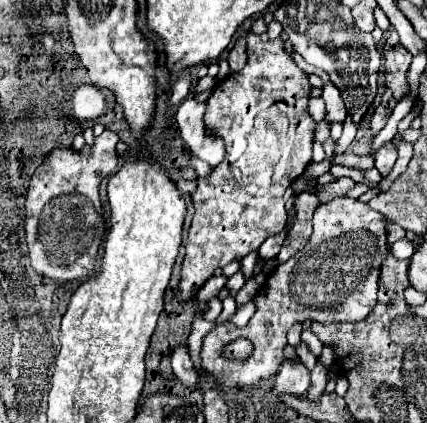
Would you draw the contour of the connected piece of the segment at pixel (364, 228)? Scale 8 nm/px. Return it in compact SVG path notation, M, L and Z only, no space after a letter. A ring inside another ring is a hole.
M338 198L318 206L312 224L314 232L308 244L288 262L278 264L254 296L256 312L250 322L244 328L224 322L210 330L204 338L200 354L202 366L216 378L216 386L228 402L236 402L240 388L254 386L278 372L282 366L282 350L288 344L286 334L294 324L306 320L320 324L358 322L364 320L376 304L380 266L390 252L386 234L386 226L390 222L382 220L380 212L360 200ZM236 338L246 338L254 346L252 354L244 362L226 360L222 356L222 348Z

